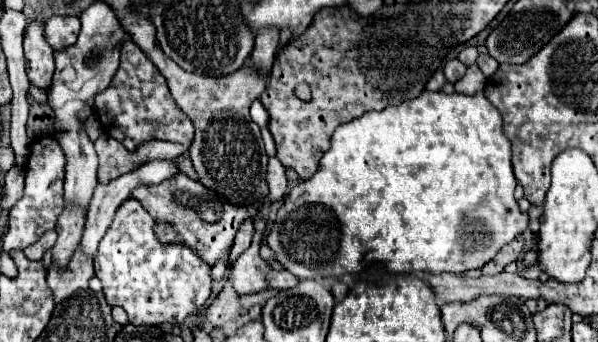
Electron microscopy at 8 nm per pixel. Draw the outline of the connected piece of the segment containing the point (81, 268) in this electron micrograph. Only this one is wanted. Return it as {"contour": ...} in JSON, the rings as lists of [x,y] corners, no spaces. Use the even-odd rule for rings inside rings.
{"contour":[[[77,250],[73,254],[73,258],[67,264],[67,270],[63,270],[63,274],[59,274],[55,264],[51,264],[51,268],[47,272],[47,284],[53,292],[55,304],[63,302],[65,298],[69,298],[79,288],[87,288],[91,278],[93,278],[93,260],[83,258],[81,250]]]}

